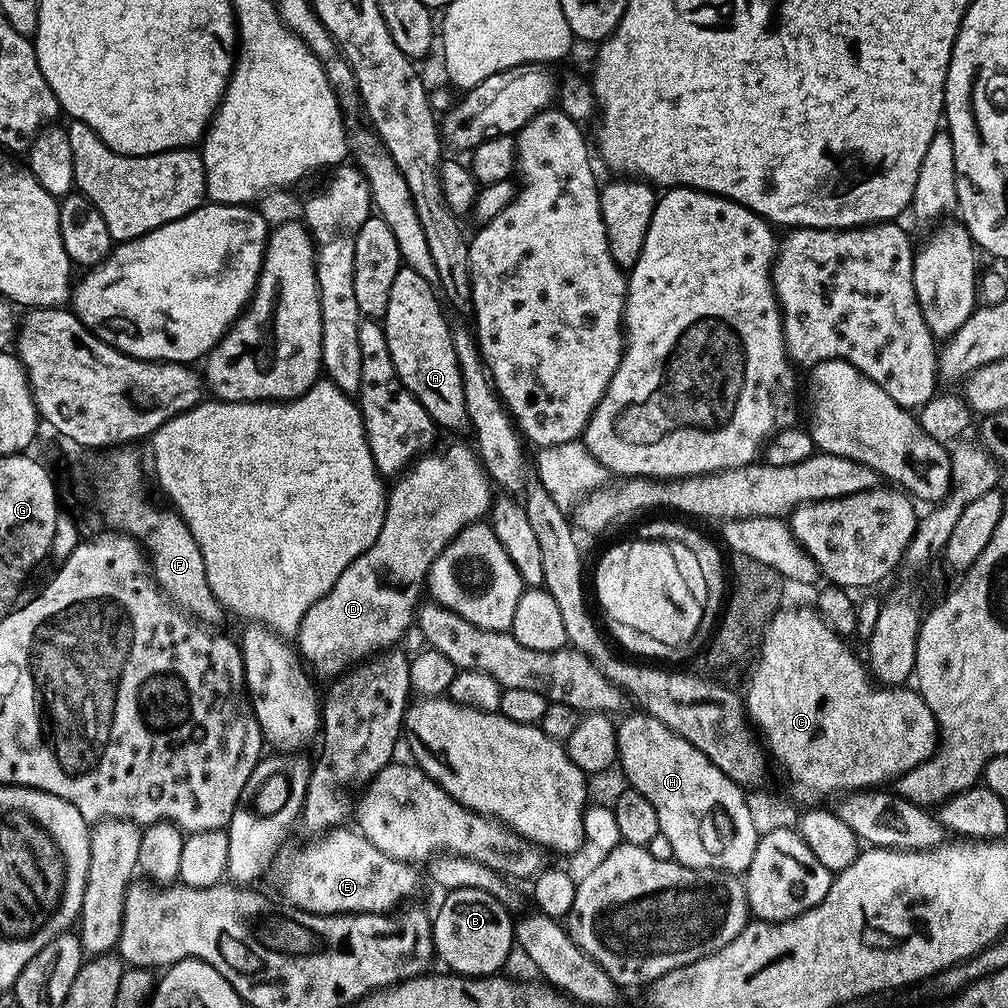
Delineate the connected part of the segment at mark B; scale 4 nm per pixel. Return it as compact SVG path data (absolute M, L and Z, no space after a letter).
M454 890L432 916L432 946L445 969L462 976L494 976L514 952L514 916L486 890Z

